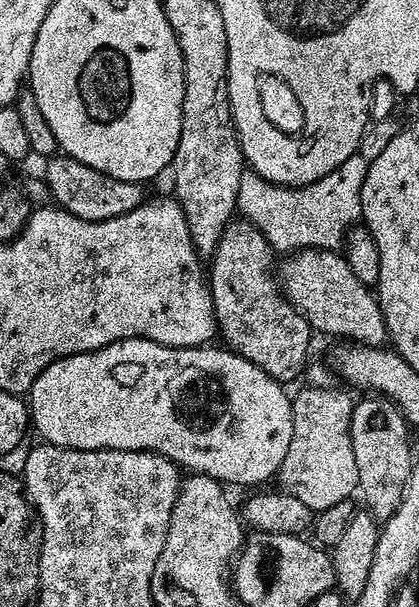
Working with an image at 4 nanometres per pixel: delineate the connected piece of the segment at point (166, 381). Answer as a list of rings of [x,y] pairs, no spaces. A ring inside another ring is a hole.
[[[121,339],[112,345],[104,345],[95,351],[85,351],[79,355],[69,355],[63,359],[57,359],[52,365],[36,377],[36,381],[28,392],[28,406],[30,409],[30,422],[33,430],[38,430],[38,439],[68,449],[80,449],[81,451],[151,451],[157,455],[163,455],[165,459],[172,460],[179,468],[190,473],[207,475],[218,480],[223,485],[230,483],[262,483],[265,479],[273,480],[278,474],[285,453],[288,451],[292,438],[292,407],[291,396],[286,396],[287,388],[277,383],[264,369],[252,365],[244,357],[240,357],[234,351],[225,346],[203,345],[200,347],[165,347],[151,339]],[[150,367],[158,367],[154,371],[154,399],[150,399]]]

